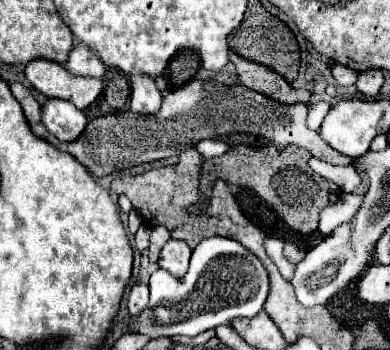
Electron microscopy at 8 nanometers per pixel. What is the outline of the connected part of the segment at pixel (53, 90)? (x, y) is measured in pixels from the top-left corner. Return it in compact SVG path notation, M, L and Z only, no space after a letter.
M35 59L25 67L27 81L49 99L71 101L77 109L89 107L101 93L103 81L71 75L63 65L49 59Z

